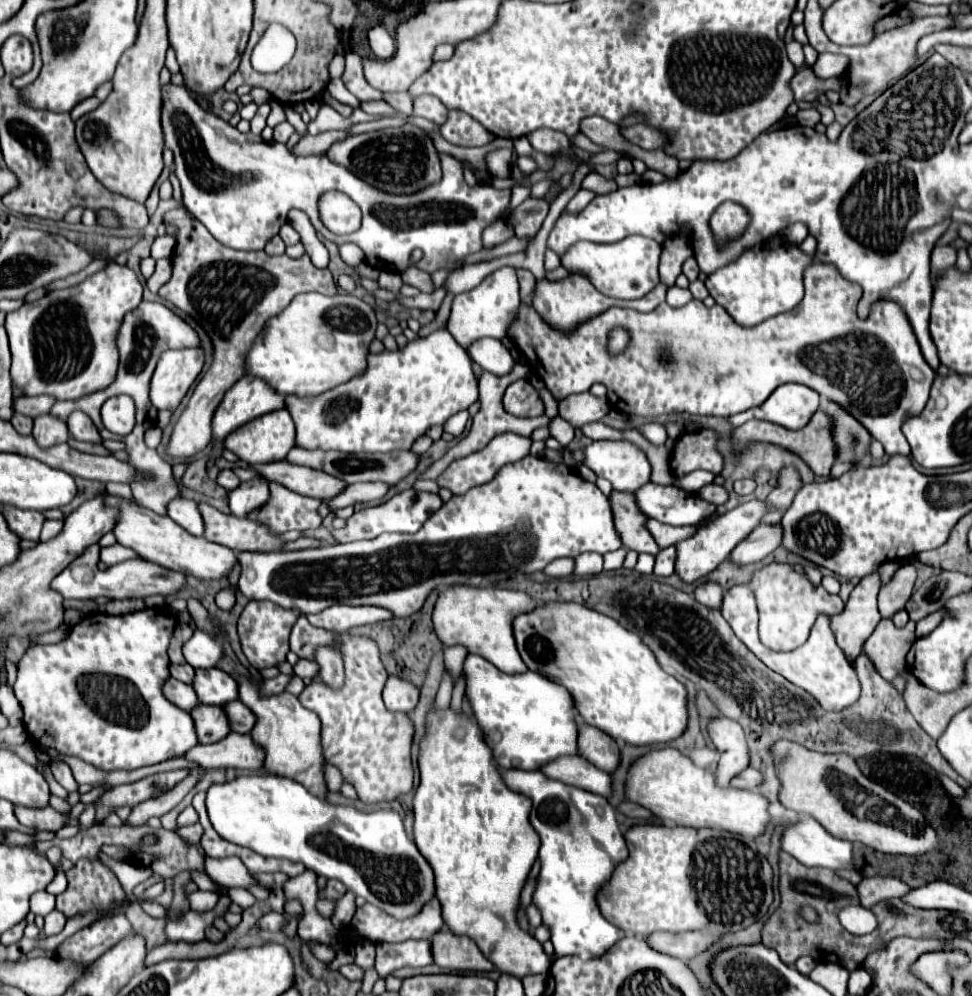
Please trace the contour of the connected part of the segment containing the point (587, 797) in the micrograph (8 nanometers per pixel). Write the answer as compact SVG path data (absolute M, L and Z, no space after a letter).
M520 769L502 771L510 789L532 799L530 823L540 835L540 873L532 903L540 909L542 925L550 931L556 957L602 957L624 931L606 921L598 907L598 895L610 881L616 865L628 859L628 847L620 831L614 807L600 795L550 781L544 773L524 773Z

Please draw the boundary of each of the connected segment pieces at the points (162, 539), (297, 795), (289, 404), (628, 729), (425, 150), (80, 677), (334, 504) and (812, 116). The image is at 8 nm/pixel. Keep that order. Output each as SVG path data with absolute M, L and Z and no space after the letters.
M112 497L112 505L120 505L120 521L112 531L118 543L134 549L146 561L152 561L170 571L192 575L202 581L228 579L232 569L238 565L238 557L232 549L218 543L210 543L204 537L192 537L190 533L184 533L184 529L180 529L170 517L156 517L156 513L148 513L146 509L140 509L128 499Z
M246 775L230 783L212 785L206 793L206 809L212 827L230 843L248 847L264 857L278 857L302 863L316 875L336 879L358 897L376 905L396 919L408 919L436 895L434 873L428 861L418 851L414 839L404 829L404 819L394 809L376 809L370 813L358 811L352 805L332 803L312 795L304 785L280 775Z
M434 331L428 337L408 341L396 351L384 349L382 353L370 353L368 365L362 373L350 381L316 397L286 397L286 409L296 423L296 445L304 449L336 449L348 453L390 453L408 451L412 443L422 437L430 427L444 425L450 415L468 409L478 401L478 379L472 371L472 359L462 345L446 331Z
M544 603L540 605L540 609L516 617L514 637L518 653L524 659L526 667L558 685L564 685L572 693L576 709L584 717L584 721L608 733L612 739L644 747L670 743L684 735L688 727L686 687L678 679L668 675L660 667L652 649L636 633L622 627L616 619L576 603Z
M404 123L396 129L380 129L374 133L352 135L342 141L336 141L326 151L330 161L344 165L360 179L376 185L388 193L416 193L442 177L440 155L432 143L432 137L416 125Z
M144 609L116 617L90 613L72 627L64 641L54 645L30 645L18 661L18 675L14 681L14 693L24 711L26 731L36 743L54 747L64 755L80 757L102 771L132 771L166 759L184 757L184 753L200 741L190 713L172 705L162 693L170 677L168 645L174 627L176 617L162 609Z
M354 483L354 485L348 485L336 497L322 499L322 503L328 505L330 511L336 511L336 509L342 509L346 505L376 501L376 499L384 497L386 491L388 491L388 485L386 483Z
M811 108L799 110L797 112L796 118L802 126L805 125L807 127L814 127L817 123L820 122L821 115L815 108Z

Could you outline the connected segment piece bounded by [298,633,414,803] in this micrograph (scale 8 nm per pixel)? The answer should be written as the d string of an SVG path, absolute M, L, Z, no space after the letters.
M340 637L340 647L346 667L346 683L340 691L328 689L314 681L300 693L300 703L314 711L322 721L322 753L324 759L336 765L346 781L354 785L364 803L392 801L412 789L412 721L404 713L384 709L382 689L388 679L378 657L376 643L366 637Z

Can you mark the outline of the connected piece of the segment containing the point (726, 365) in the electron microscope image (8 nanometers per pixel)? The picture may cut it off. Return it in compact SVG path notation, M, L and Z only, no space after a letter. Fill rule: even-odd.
M814 261L804 273L804 281L806 295L798 307L770 317L754 327L738 325L720 305L708 309L702 301L692 299L678 309L662 303L650 313L612 307L592 321L580 325L576 333L562 335L554 329L548 329L548 325L540 321L540 315L532 307L520 305L520 317L516 317L512 323L508 337L518 345L526 361L534 365L534 371L556 401L562 401L572 393L584 393L594 383L602 383L608 389L610 405L614 401L612 397L616 395L614 407L626 411L628 415L660 417L672 413L690 413L726 417L762 405L782 383L802 383L818 391L822 397L844 405L844 409L862 421L872 437L884 445L886 455L910 455L910 445L902 433L902 425L910 417L922 413L936 373L924 361L908 319L904 313L900 313L900 309L896 309L896 305L892 305L892 301L872 303L870 315L860 319L856 307L862 297L862 289L856 283L842 279L832 265ZM612 327L626 327L630 331L630 345L620 357L608 357L606 353L604 343ZM914 369L922 373L920 381L912 377Z

